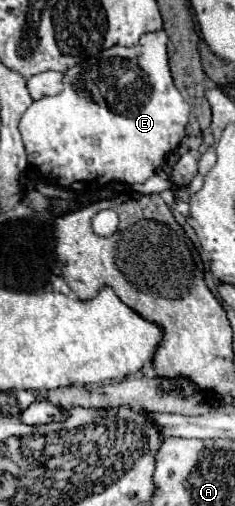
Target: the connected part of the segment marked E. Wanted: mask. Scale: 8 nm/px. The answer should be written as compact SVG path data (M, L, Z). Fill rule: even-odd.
M165 31L145 33L135 47L117 45L101 51L83 65L69 69L63 79L63 91L59 95L33 101L19 121L27 161L45 169L49 177L57 179L61 185L76 191L84 190L89 187L89 183L98 181L123 181L129 185L147 181L164 163L167 158L165 155L185 137L185 125L189 121L189 103L173 85L165 45Z

